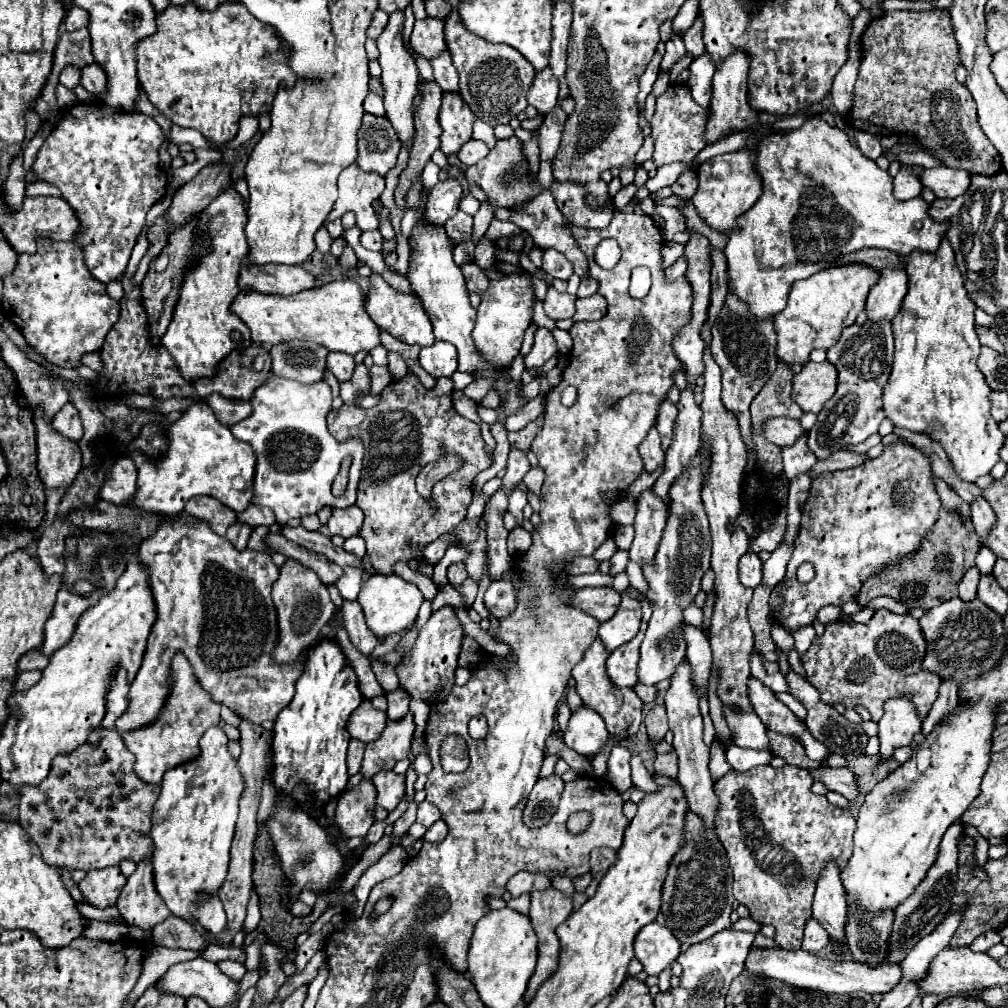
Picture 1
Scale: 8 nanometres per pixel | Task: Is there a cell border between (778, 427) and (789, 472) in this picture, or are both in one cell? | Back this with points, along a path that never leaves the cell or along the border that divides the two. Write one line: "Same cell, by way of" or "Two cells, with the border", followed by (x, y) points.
Two cells, with the border (781, 449), (784, 446), (791, 446), (802, 434), (806, 434)

